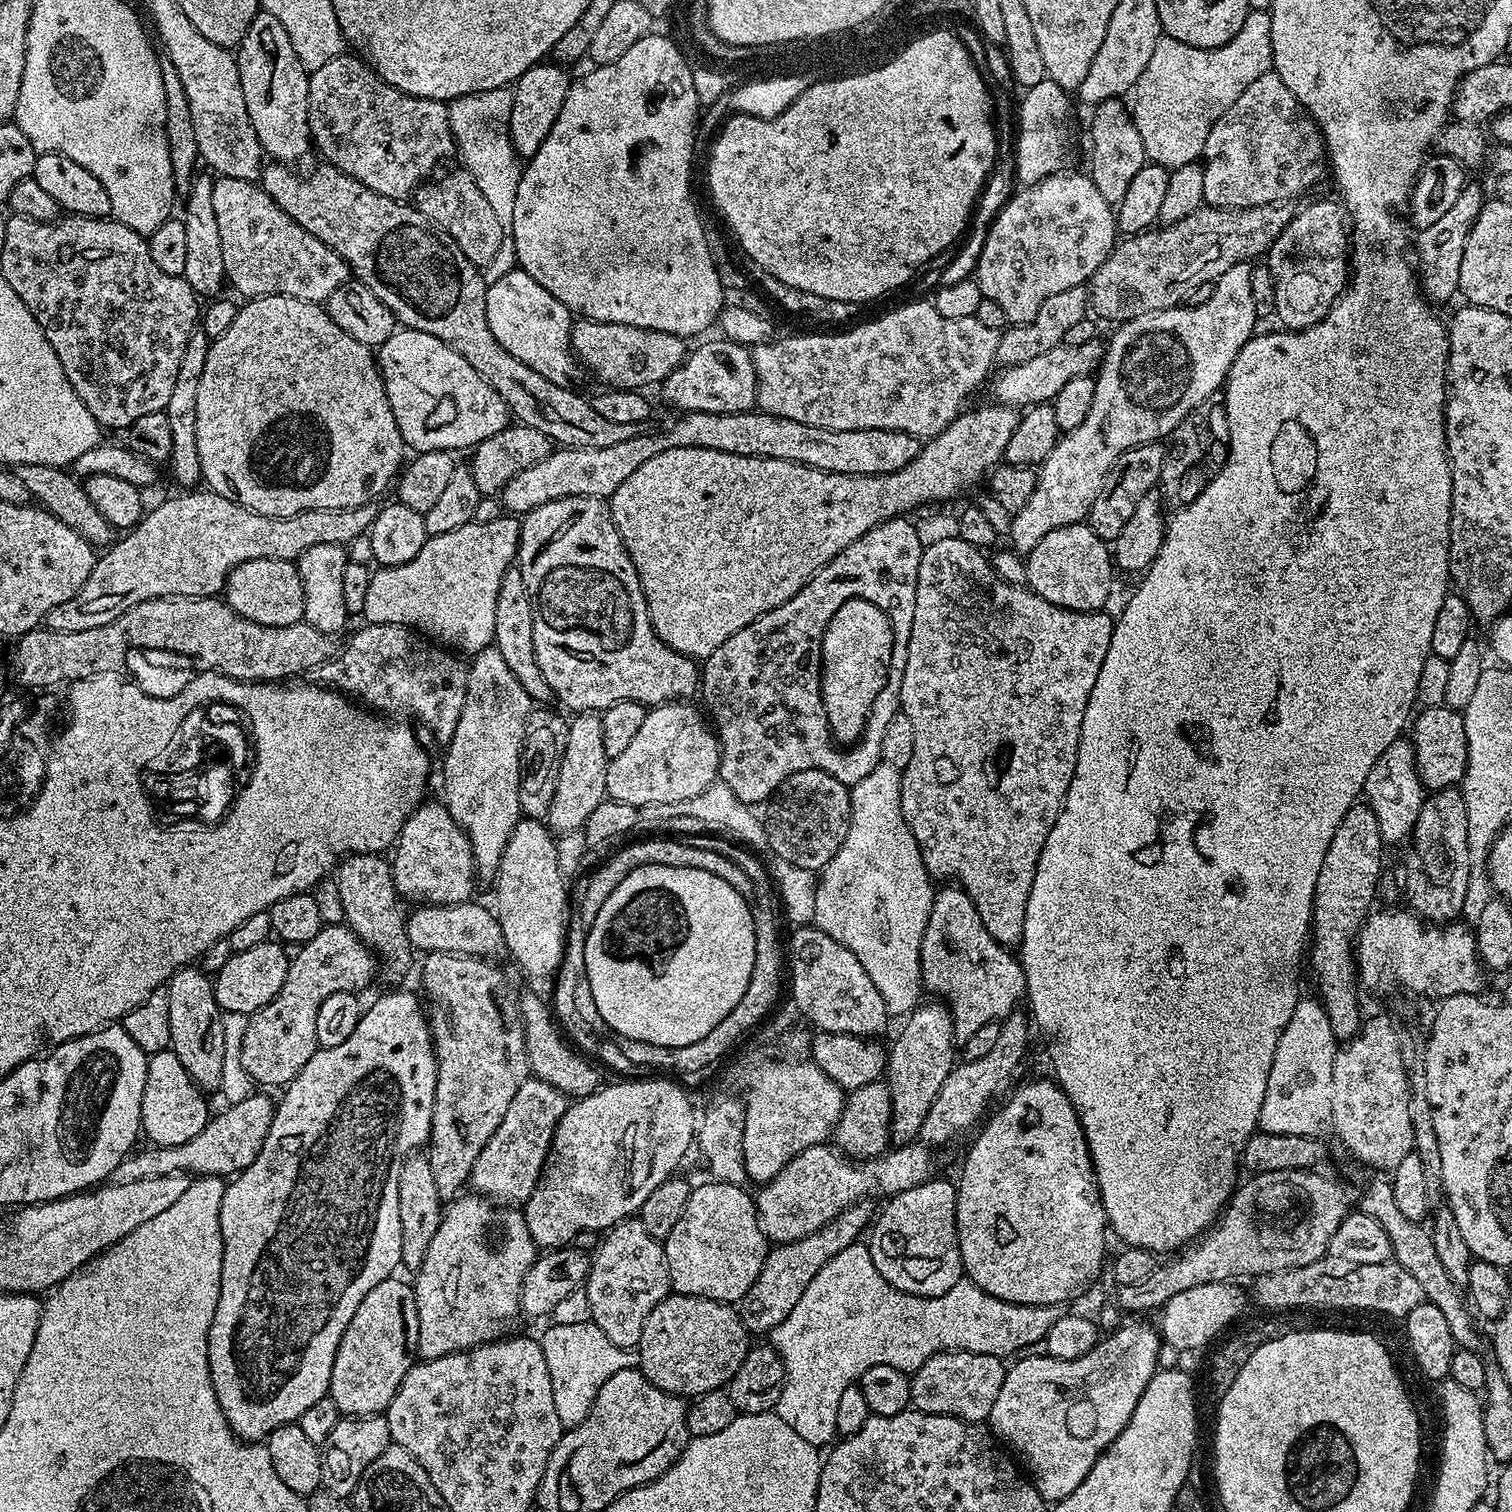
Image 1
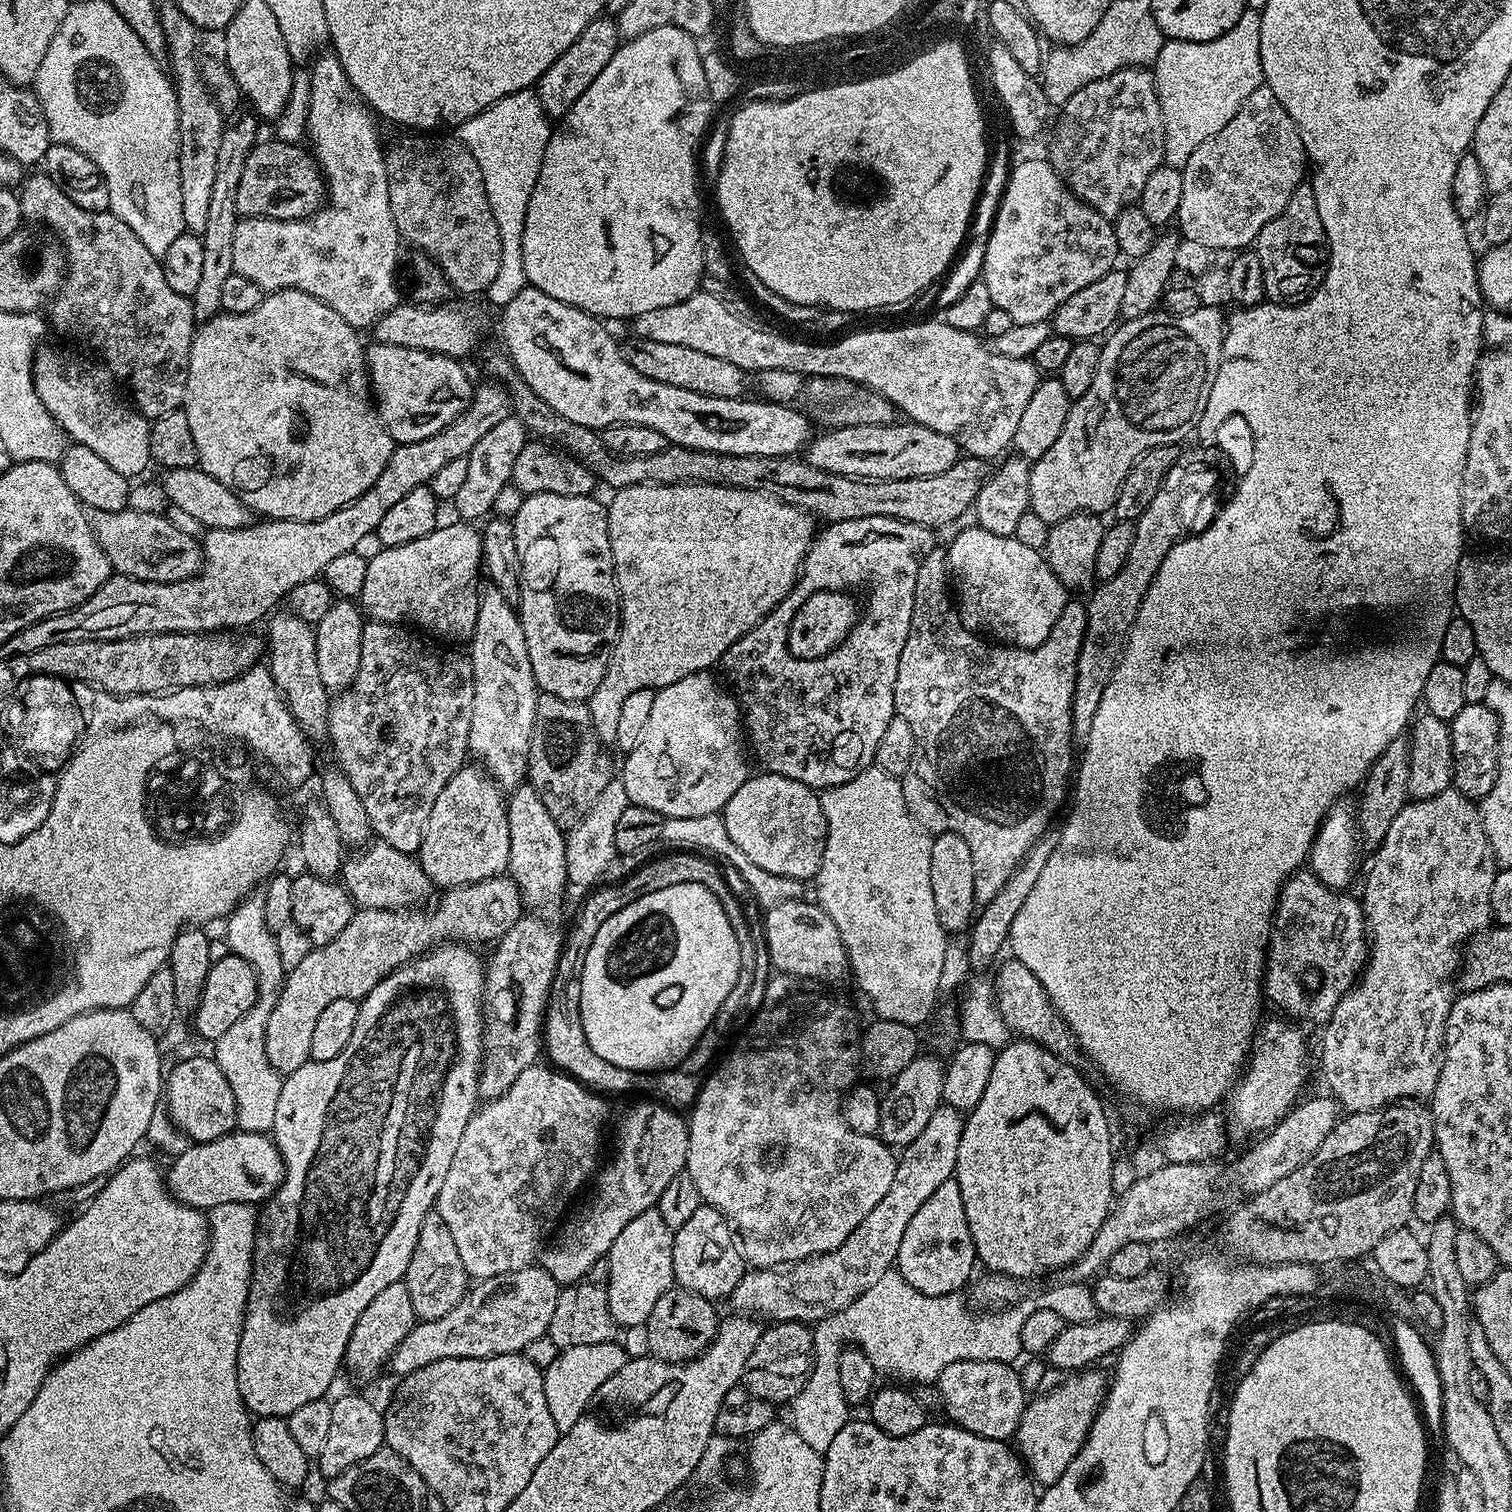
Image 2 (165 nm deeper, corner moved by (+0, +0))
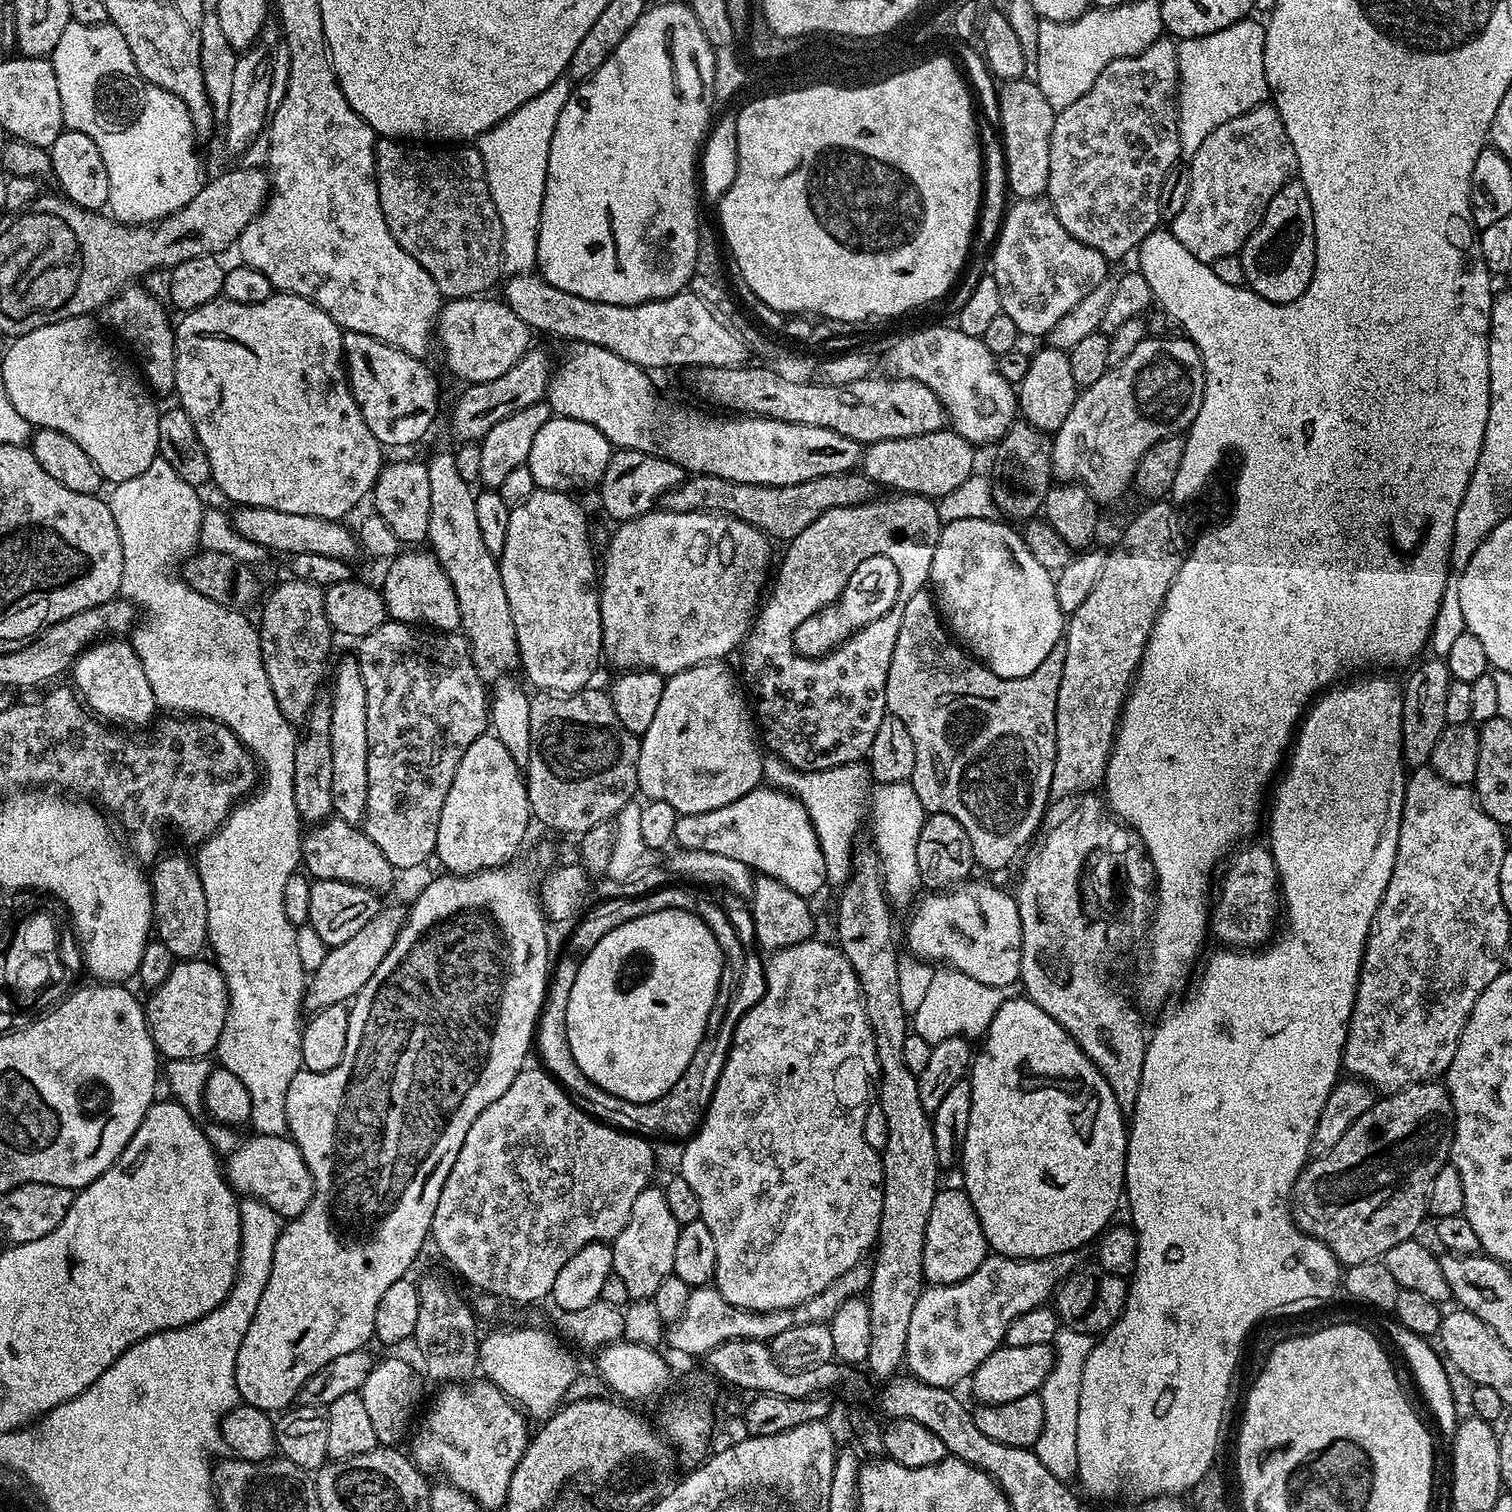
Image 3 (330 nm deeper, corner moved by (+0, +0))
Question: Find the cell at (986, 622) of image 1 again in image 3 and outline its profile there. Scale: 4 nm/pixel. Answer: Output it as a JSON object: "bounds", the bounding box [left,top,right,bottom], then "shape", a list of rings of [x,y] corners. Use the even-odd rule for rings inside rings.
{"bounds":[886,591,1062,872],"shape":[[[931,591],[913,594],[910,602],[906,602],[906,610],[902,610],[902,627],[898,630],[898,642],[894,642],[890,674],[886,674],[888,712],[902,718],[910,738],[914,738],[914,774],[910,783],[925,813],[950,814],[954,822],[962,822],[979,867],[992,872],[1006,867],[1029,847],[1041,827],[1052,796],[1056,707],[1061,682],[1062,663],[1055,655],[1048,656],[1026,678],[998,678],[998,674],[985,668],[953,639],[940,618]]]}

